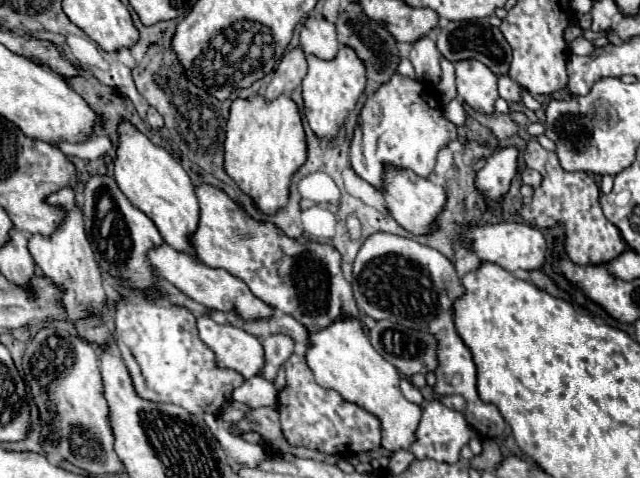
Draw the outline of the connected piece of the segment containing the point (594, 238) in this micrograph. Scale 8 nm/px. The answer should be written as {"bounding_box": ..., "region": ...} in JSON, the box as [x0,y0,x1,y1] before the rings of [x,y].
{"bounding_box":[520,139,624,265],"region":[[[530,139],[522,151],[522,159],[526,167],[536,169],[542,175],[540,187],[534,189],[532,201],[524,203],[520,209],[520,217],[524,223],[538,229],[552,229],[560,225],[564,229],[564,247],[566,255],[576,265],[606,265],[616,259],[624,251],[624,243],[620,239],[620,231],[614,223],[610,223],[600,207],[600,191],[594,179],[588,173],[576,171],[566,173],[558,165],[558,157],[552,151],[546,151],[538,145],[536,139]]]}

